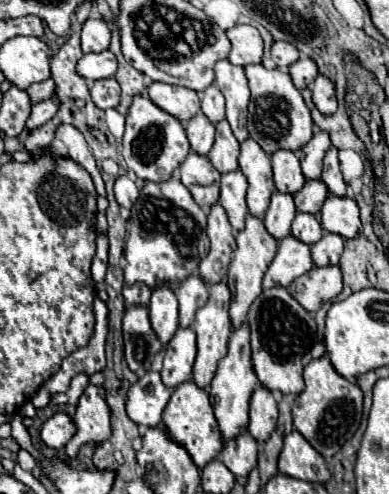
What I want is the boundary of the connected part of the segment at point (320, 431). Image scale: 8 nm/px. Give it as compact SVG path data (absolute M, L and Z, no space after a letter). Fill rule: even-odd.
M327 355L311 361L303 371L303 379L305 379L305 389L301 395L297 395L293 405L293 427L329 463L331 457L353 437L353 433L361 423L363 393L355 383L347 381L333 369Z

